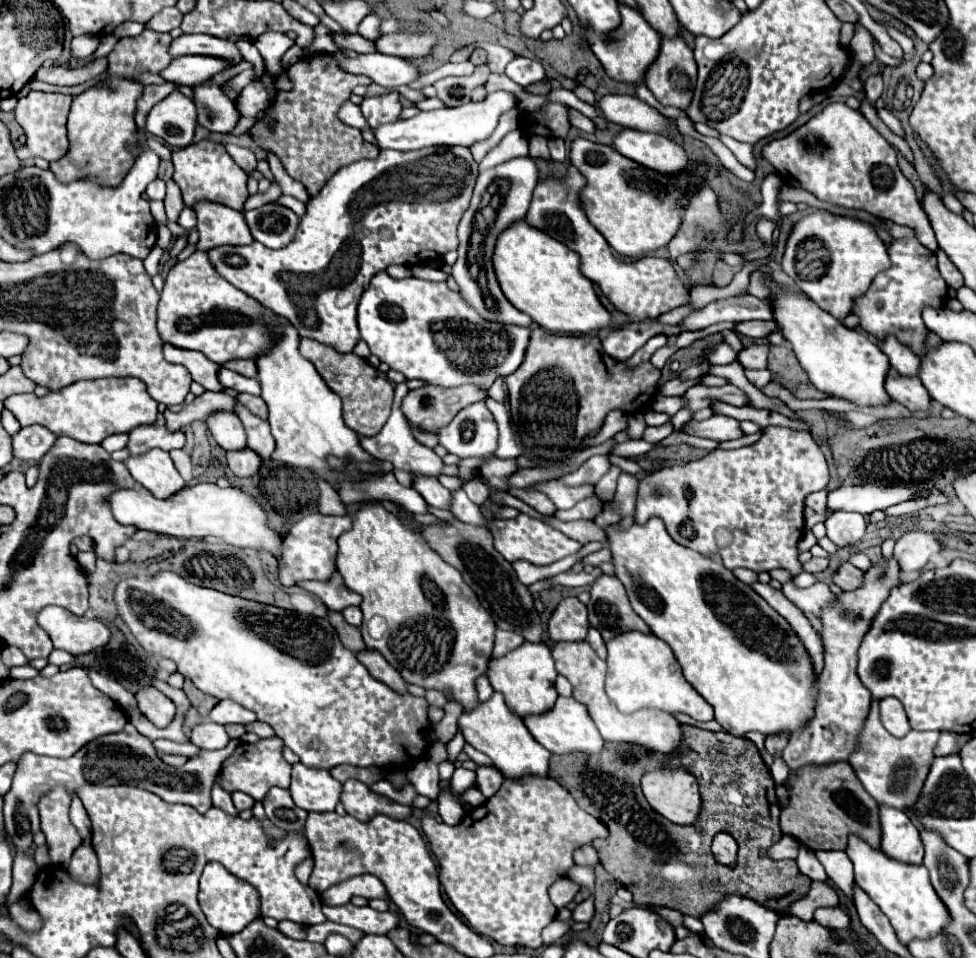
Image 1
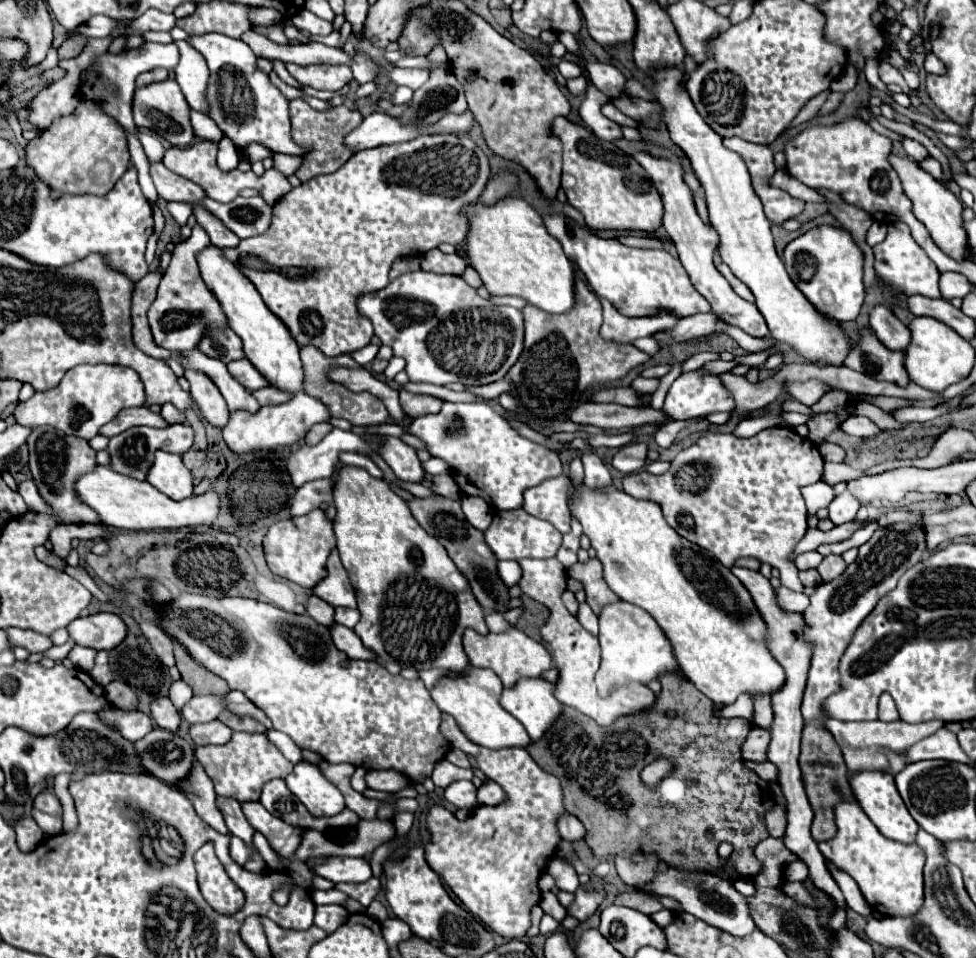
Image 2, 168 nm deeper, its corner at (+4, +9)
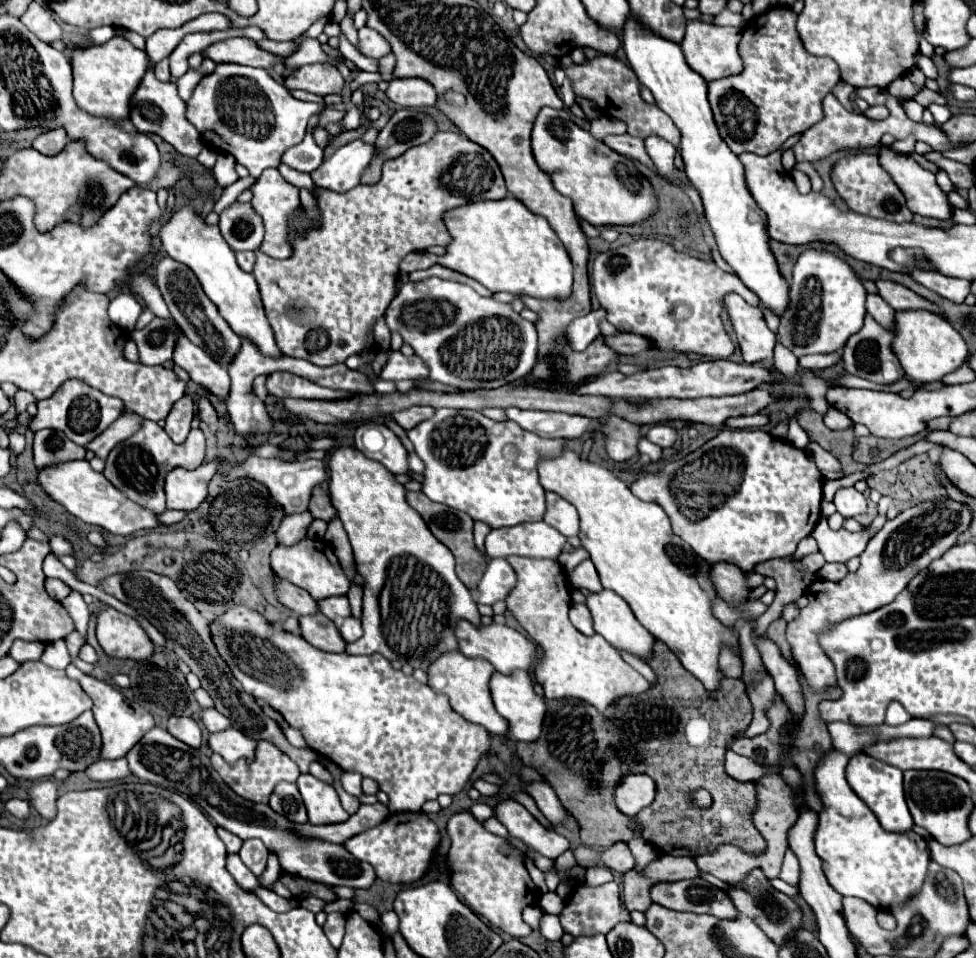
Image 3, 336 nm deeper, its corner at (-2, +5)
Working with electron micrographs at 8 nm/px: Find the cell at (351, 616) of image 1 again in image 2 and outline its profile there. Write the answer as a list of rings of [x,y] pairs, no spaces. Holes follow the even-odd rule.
[[[338,607],[336,613],[334,613],[334,621],[344,625],[344,627],[354,627],[360,619],[360,611],[358,609],[344,609],[344,607]]]

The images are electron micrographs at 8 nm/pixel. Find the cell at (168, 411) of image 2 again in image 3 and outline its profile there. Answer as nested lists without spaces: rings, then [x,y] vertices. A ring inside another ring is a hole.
[[[186,395],[182,401],[178,401],[172,407],[170,415],[166,417],[164,431],[170,435],[170,439],[174,443],[182,443],[186,439],[186,435],[190,433],[192,417],[194,417],[194,401],[192,401],[192,397]]]

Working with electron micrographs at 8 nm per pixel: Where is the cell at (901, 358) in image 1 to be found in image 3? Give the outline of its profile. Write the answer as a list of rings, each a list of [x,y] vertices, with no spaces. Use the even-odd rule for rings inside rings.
[[[868,295],[868,299],[866,299],[866,311],[882,327],[886,327],[888,331],[896,331],[896,311],[884,299],[880,299],[880,295]]]

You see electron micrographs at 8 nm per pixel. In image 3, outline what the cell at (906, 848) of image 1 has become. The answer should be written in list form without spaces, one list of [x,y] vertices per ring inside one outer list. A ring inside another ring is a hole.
[[[860,753],[856,757],[852,757],[852,761],[846,767],[846,781],[852,787],[852,791],[870,807],[870,811],[878,817],[880,825],[886,831],[892,833],[908,833],[912,831],[912,815],[908,811],[906,799],[904,799],[904,789],[902,789],[902,771],[878,761],[866,753]]]

